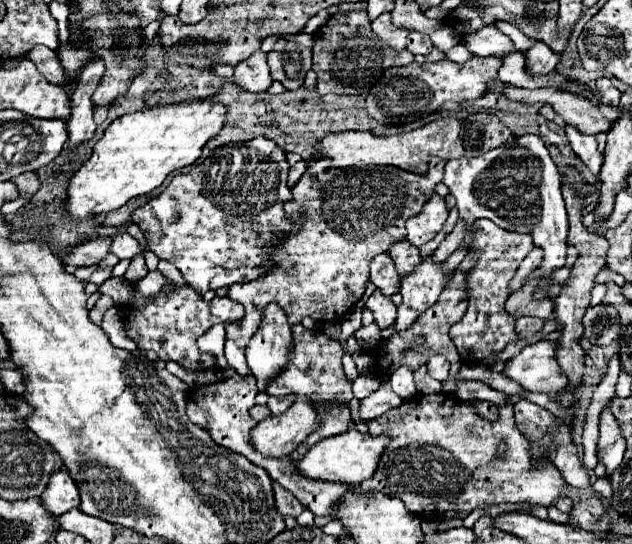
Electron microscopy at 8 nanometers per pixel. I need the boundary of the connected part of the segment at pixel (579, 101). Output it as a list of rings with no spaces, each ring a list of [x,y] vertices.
[[[505,86],[503,90],[509,100],[519,100],[527,104],[535,102],[545,102],[555,108],[557,114],[563,116],[567,124],[577,126],[583,134],[599,134],[599,132],[609,132],[613,122],[609,122],[599,106],[595,106],[587,98],[573,98],[573,94],[561,94],[557,88],[537,88],[537,90],[525,90],[525,88],[515,88],[515,86]]]

